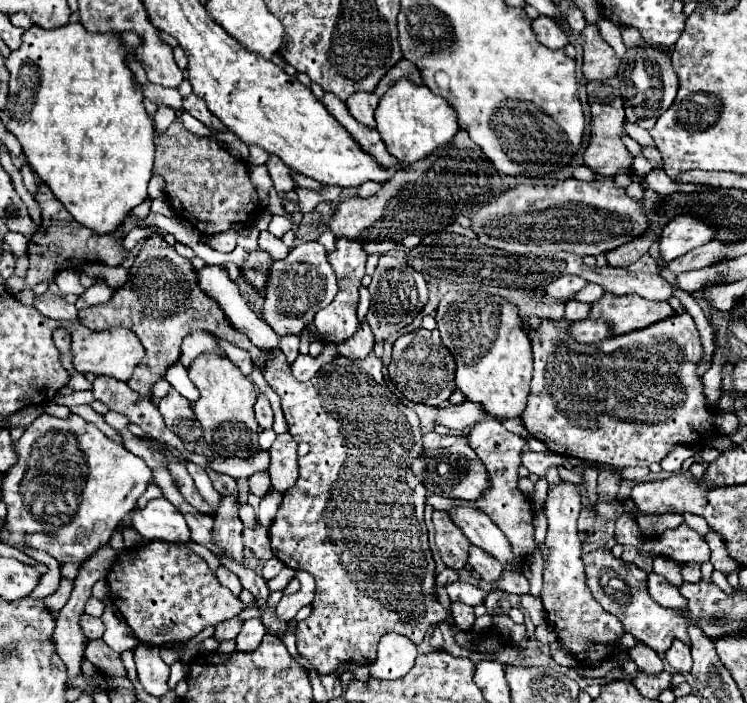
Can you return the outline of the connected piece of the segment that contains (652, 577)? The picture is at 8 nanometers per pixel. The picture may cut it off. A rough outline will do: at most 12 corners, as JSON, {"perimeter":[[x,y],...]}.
{"perimeter":[[648,574],[650,596],[666,608],[686,610],[686,598],[666,578]]}

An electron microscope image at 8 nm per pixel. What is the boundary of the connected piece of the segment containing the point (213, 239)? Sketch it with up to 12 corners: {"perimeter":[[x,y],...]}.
{"perimeter":[[242,230],[202,236],[204,244],[218,252],[232,252]]}

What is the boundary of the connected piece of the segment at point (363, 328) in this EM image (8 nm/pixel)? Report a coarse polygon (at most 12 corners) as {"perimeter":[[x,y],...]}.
{"perimeter":[[364,322],[348,340],[334,342],[340,356],[366,358],[374,334]]}

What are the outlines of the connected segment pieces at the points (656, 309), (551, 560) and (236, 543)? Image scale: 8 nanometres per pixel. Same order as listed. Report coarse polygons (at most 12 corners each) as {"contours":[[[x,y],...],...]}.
{"contours":[[[612,292],[596,300],[590,318],[614,320],[628,334],[676,312],[668,302]],[[572,482],[548,488],[550,548],[542,602],[582,666],[600,666],[624,634],[586,588]],[[222,496],[214,532],[220,548],[242,560],[238,498]]]}

